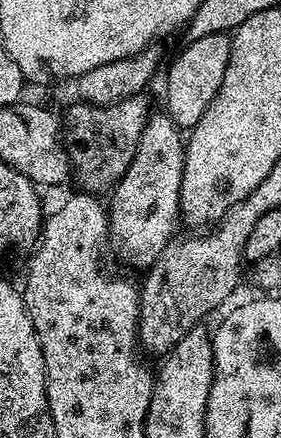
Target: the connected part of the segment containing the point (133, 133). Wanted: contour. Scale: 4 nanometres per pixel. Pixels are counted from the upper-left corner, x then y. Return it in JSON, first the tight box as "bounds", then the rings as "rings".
{"bounds":[65,97,149,193],"rings":[[[143,97],[122,99],[108,107],[77,103],[68,111],[71,112],[68,113],[67,119],[65,115],[65,135],[69,140],[69,155],[75,170],[73,179],[76,179],[83,186],[80,188],[87,193],[100,193],[99,191],[103,190],[106,192],[114,188],[125,169],[129,169],[133,153],[137,153],[139,138],[149,118],[146,101]]]}

